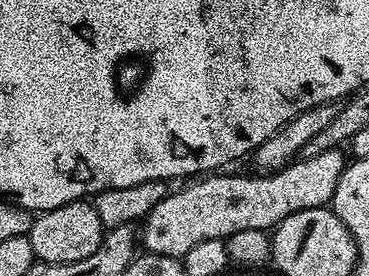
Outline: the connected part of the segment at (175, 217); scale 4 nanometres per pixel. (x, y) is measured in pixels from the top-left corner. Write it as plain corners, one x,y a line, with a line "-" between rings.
335,148
314,158
294,159
283,169
257,175
261,177
209,175
194,180
186,184
189,185
186,189
170,192
148,213
139,229
140,244
146,253
181,259
191,247
195,247
195,243
224,239
235,231
269,231
295,211
328,206
347,164
347,157
341,152
340,148

